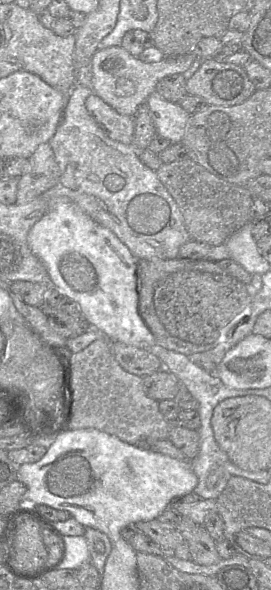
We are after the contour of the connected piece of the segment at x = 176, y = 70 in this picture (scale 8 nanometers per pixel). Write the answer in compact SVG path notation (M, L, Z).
M121 46L98 49L90 61L92 91L119 114L134 117L138 107L155 92L161 79L173 74L183 74L195 59L196 56L191 52L177 57L164 57L159 62L145 63Z

